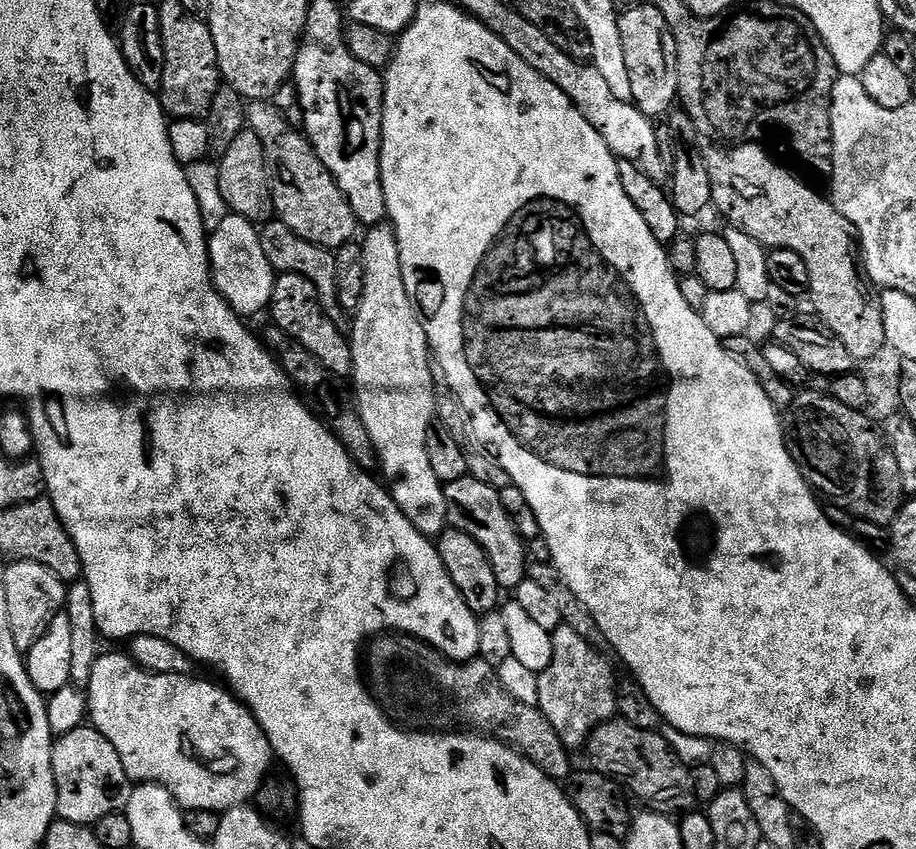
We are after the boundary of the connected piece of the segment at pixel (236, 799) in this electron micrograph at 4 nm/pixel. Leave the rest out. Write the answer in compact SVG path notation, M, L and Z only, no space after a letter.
M108 652L97 656L93 664L93 674L86 689L88 698L88 716L91 727L99 730L108 739L110 746L118 750L118 758L122 758L122 766L126 770L129 781L136 784L160 784L171 794L181 809L193 812L194 810L210 810L217 814L223 814L230 808L238 808L247 805L253 799L258 786L269 775L271 764L274 764L274 753L266 734L260 728L260 723L252 717L245 704L240 703L227 687L219 683L211 684L208 680L196 680L195 675L175 676L174 674L158 674L157 672L146 672L139 668L131 656L120 652Z

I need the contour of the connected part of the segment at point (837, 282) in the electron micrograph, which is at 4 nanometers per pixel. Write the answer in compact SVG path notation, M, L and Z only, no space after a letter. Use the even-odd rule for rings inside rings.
M753 142L735 146L712 146L707 149L706 166L710 170L710 190L715 211L720 211L729 220L727 223L731 227L750 234L750 238L764 245L765 249L785 248L799 254L802 262L806 262L806 270L810 270L808 290L810 300L816 303L816 308L820 311L819 319L842 342L842 346L850 350L853 361L863 362L874 358L888 342L886 326L882 322L879 303L873 297L871 300L864 296L864 288L860 285L862 272L854 251L854 229L851 222L832 205L827 195L819 196L794 173L787 172L780 164L775 164L760 147L759 143Z

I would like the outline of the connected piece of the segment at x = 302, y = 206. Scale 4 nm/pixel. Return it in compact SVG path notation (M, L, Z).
M253 100L246 108L246 124L256 135L262 146L264 161L268 167L268 188L272 191L272 210L282 223L290 226L294 234L306 238L306 242L314 242L318 246L335 250L349 243L358 229L356 215L350 210L350 204L338 190L332 175L322 166L318 154L312 149L312 144L303 131L289 128L286 118L276 109L275 103L268 100Z

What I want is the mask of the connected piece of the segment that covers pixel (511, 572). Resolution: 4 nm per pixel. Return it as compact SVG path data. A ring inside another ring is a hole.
M469 475L443 485L443 489L449 525L470 534L470 538L486 550L486 558L490 558L490 566L494 566L498 586L502 590L514 590L529 575L528 552L524 549L527 548L525 540L506 514L506 506L502 506L499 491Z

